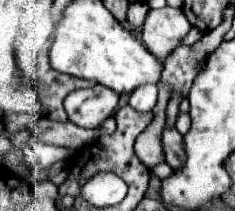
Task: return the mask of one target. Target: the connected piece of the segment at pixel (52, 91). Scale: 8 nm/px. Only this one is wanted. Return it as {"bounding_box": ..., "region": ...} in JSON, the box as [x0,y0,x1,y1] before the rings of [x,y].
{"bounding_box":[37,51,95,121],"region":[[[47,51],[39,53],[39,61],[37,61],[37,81],[41,81],[41,103],[43,103],[43,117],[53,119],[53,121],[67,121],[67,113],[63,109],[63,99],[75,91],[75,89],[83,89],[83,87],[93,87],[95,83],[85,81],[85,79],[77,79],[71,75],[63,75],[57,73],[51,65],[49,65],[49,57]]]}

